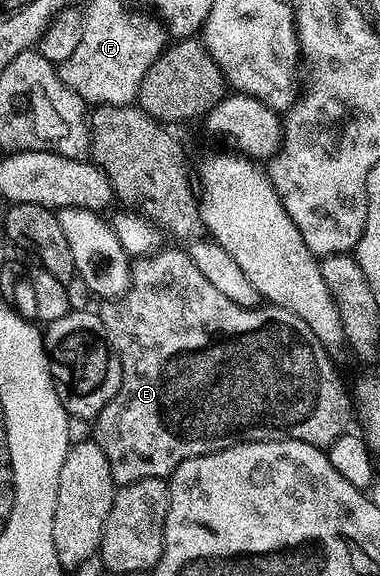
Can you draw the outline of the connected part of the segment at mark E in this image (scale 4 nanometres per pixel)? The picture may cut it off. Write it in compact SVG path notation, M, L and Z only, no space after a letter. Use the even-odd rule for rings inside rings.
M159 248L154 253L136 257L131 262L130 285L121 296L104 301L103 307L98 307L97 310L99 318L107 329L107 339L111 341L111 349L123 366L119 390L113 396L113 400L109 400L109 404L105 404L105 408L101 408L101 412L93 420L95 426L93 440L99 445L101 452L105 452L105 460L109 460L109 468L113 472L116 487L128 486L146 478L170 479L171 473L185 460L237 446L240 442L272 442L282 438L292 438L301 440L305 444L326 448L332 446L342 434L348 433L350 426L347 425L353 422L352 395L348 387L347 390L343 387L343 382L339 379L330 356L327 355L330 354L328 347L324 346L321 340L317 340L317 336L313 336L313 328L309 328L305 320L301 320L292 310L282 310L280 306L263 304L258 308L252 308L233 304L229 296L225 296L214 284L209 284L209 280L205 280L201 268L197 268L197 264L186 249L163 249Z

